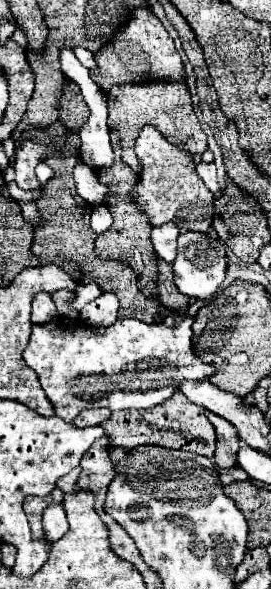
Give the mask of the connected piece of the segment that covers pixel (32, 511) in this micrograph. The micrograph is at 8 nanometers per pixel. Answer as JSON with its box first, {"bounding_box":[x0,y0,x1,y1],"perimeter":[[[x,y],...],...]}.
{"bounding_box":[24,488,62,540],"perimeter":[[[54,488],[54,492],[50,492],[48,496],[28,496],[24,500],[24,512],[28,516],[28,522],[32,526],[32,538],[34,540],[46,540],[46,534],[44,534],[44,526],[42,526],[42,514],[46,508],[50,506],[56,506],[56,504],[62,504],[62,490],[60,488]]]}

